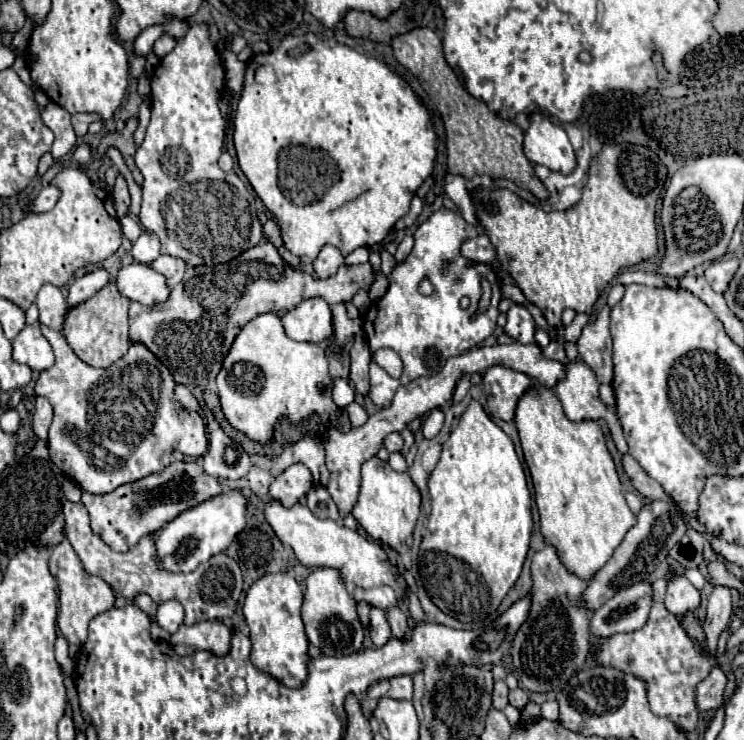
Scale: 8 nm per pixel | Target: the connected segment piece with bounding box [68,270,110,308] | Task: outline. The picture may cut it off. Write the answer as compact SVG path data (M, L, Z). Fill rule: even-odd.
M94 270L90 274L84 274L82 278L74 280L68 290L68 306L74 308L88 298L92 298L98 290L102 290L110 282L110 276L106 270Z

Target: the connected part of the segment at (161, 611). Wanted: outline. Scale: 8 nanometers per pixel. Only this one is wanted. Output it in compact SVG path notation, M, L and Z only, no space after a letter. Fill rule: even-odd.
M166 600L162 604L158 604L158 612L156 612L156 622L168 630L170 634L176 632L180 628L180 624L184 622L184 608L180 606L180 602L176 600Z

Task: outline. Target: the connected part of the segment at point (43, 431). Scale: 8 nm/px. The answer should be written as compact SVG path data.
M36 396L34 400L34 416L32 416L32 426L38 438L48 440L48 426L52 422L52 406L46 398Z

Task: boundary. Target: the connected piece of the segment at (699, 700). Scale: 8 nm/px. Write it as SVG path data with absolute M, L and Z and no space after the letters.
M720 664L712 668L712 672L696 686L696 706L698 710L716 710L722 704L726 686L726 674Z

